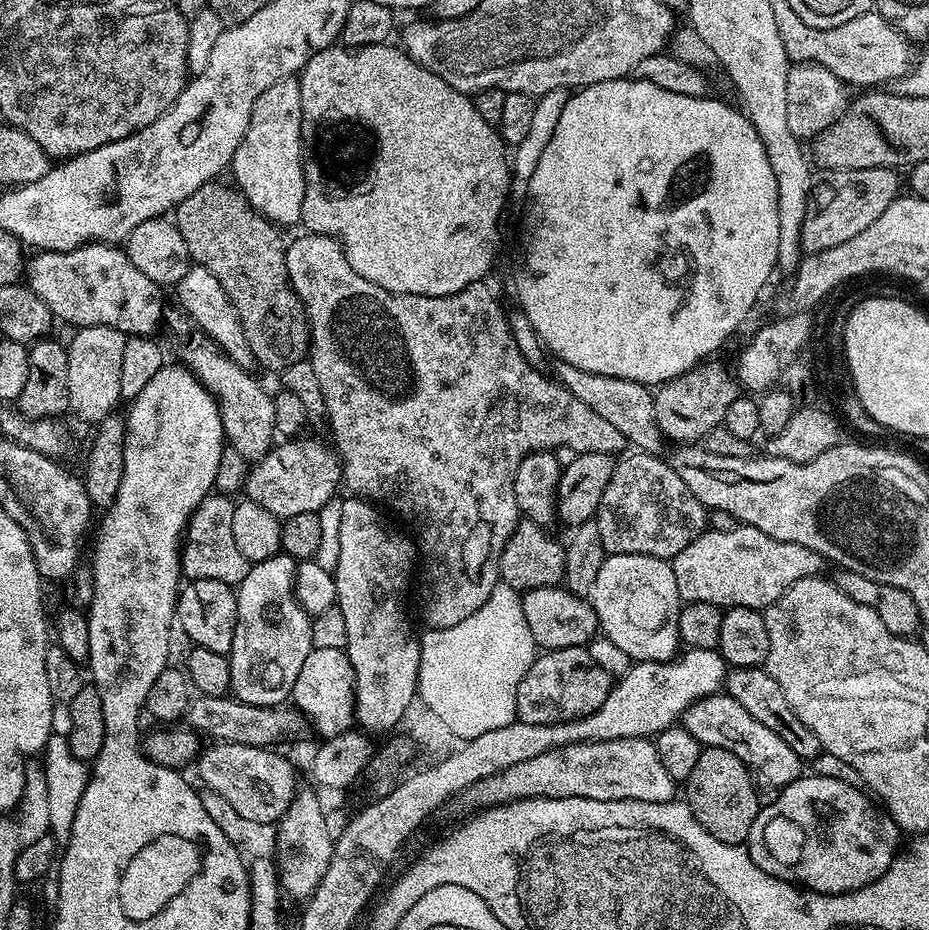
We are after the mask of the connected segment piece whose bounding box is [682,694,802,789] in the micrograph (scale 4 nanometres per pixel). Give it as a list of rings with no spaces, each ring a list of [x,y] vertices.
[[[717,694],[694,702],[682,717],[682,727],[694,734],[704,748],[721,748],[738,754],[738,758],[742,758],[742,762],[755,770],[758,776],[760,771],[761,781],[769,780],[776,784],[777,789],[784,788],[802,774],[800,756],[794,754],[794,750],[790,750],[790,746],[786,746],[786,742],[782,742],[774,730],[766,730],[762,722],[750,718],[750,713],[740,703],[734,702],[730,695]]]

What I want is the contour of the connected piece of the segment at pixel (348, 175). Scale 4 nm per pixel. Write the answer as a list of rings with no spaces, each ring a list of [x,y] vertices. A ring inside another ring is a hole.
[[[395,43],[375,44],[374,46],[366,46],[365,48],[351,49],[347,46],[331,46],[324,48],[319,52],[313,53],[309,60],[305,62],[305,66],[298,73],[300,82],[300,93],[302,94],[302,126],[300,127],[300,139],[302,141],[302,159],[304,162],[304,181],[306,182],[306,190],[302,198],[302,214],[300,215],[303,227],[309,233],[318,236],[330,236],[334,240],[340,241],[340,247],[344,249],[346,258],[350,262],[350,266],[358,274],[362,274],[362,278],[366,278],[370,282],[374,282],[378,286],[382,286],[391,292],[398,294],[418,294],[419,296],[449,296],[458,290],[462,290],[471,284],[481,283],[485,279],[484,275],[492,268],[492,263],[496,260],[496,255],[500,252],[500,215],[504,212],[504,203],[508,200],[508,180],[510,181],[510,156],[506,151],[506,145],[500,139],[499,131],[490,122],[486,122],[478,110],[475,108],[473,101],[467,95],[458,90],[454,90],[454,86],[450,86],[450,82],[446,82],[442,78],[438,78],[438,74],[434,74],[430,70],[426,70],[426,66],[422,66],[418,62],[414,62],[414,58],[410,58],[403,47],[397,46]]]

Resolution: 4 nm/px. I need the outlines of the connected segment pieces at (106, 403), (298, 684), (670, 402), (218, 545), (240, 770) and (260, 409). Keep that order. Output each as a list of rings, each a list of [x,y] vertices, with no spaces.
[[[90,326],[76,328],[72,341],[67,341],[68,369],[70,370],[71,415],[95,426],[117,411],[116,403],[121,403],[122,354],[126,351],[128,337],[110,326]]]
[[[313,648],[298,673],[297,681],[294,682],[290,700],[304,713],[314,732],[316,728],[320,738],[331,738],[349,731],[356,718],[356,679],[347,651],[343,648]]]
[[[712,358],[669,380],[667,384],[659,385],[654,392],[652,408],[665,441],[676,446],[695,445],[703,441],[710,430],[723,425],[726,410],[730,410],[730,402],[734,402],[737,395],[738,384],[729,365],[727,368]]]
[[[209,494],[188,519],[188,529],[184,531],[180,550],[180,570],[188,580],[228,574],[224,572],[236,572],[237,581],[246,578],[250,562],[234,543],[234,514],[230,510],[233,504],[231,495]]]
[[[216,742],[211,745],[213,748],[205,747],[198,758],[200,764],[200,780],[204,783],[203,787],[214,794],[222,794],[242,818],[246,818],[249,825],[268,824],[276,822],[290,806],[298,791],[296,784],[296,772],[292,769],[292,764],[284,756],[279,756],[276,750],[271,747],[255,748],[245,744],[226,744]]]
[[[199,330],[184,340],[179,359],[211,392],[220,407],[220,417],[224,427],[224,439],[242,458],[255,462],[272,451],[277,439],[276,419],[274,418],[274,396],[267,392],[252,372],[242,370],[207,334]]]

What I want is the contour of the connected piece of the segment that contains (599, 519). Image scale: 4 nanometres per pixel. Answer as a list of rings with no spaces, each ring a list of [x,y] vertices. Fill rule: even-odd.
[[[625,455],[625,460],[621,459],[617,463],[614,474],[606,486],[606,494],[602,494],[602,502],[594,517],[602,538],[602,546],[608,554],[652,555],[671,561],[672,557],[686,550],[686,546],[690,546],[694,538],[706,531],[708,512],[704,504],[690,492],[685,482],[678,478],[667,459],[659,455],[635,455]]]

